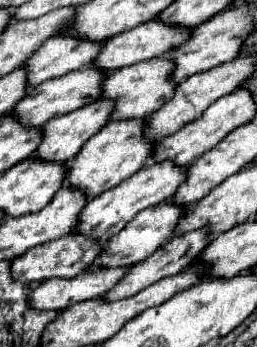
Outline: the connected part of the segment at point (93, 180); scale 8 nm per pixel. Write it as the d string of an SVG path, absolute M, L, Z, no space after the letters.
M144 119L108 121L96 135L92 135L92 139L88 139L88 143L84 143L74 159L70 159L64 181L68 181L72 189L80 189L88 199L94 199L142 169L152 147L154 141L144 139Z

